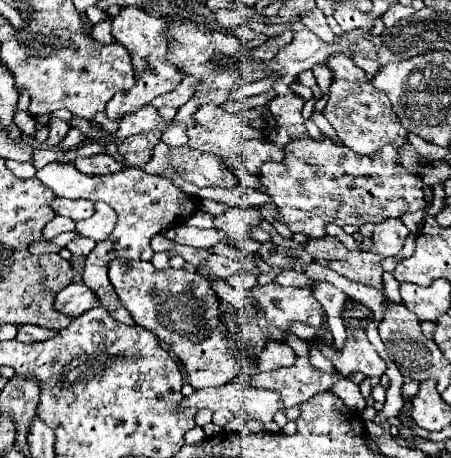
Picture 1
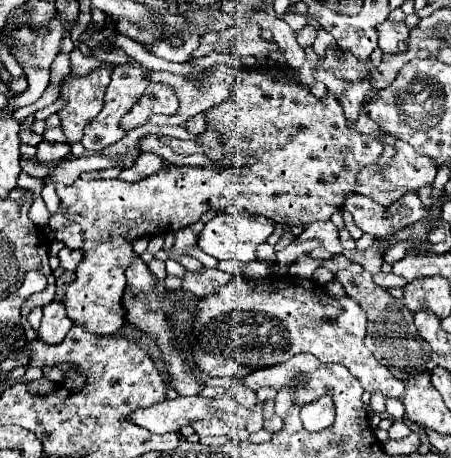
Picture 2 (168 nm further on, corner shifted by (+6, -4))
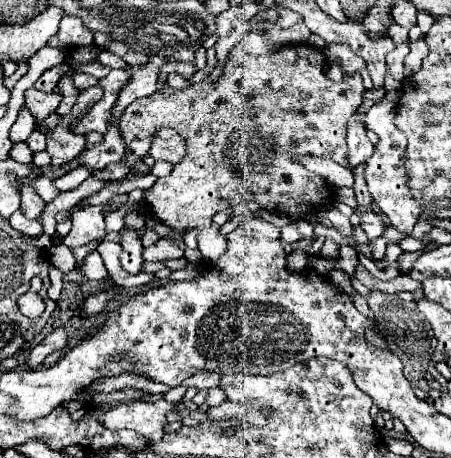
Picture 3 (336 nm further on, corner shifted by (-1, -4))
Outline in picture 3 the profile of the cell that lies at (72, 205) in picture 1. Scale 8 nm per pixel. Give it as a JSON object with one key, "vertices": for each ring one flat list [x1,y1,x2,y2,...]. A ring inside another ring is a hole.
{"vertices":[[40,176,40,178,32,180,32,186,34,186,36,194,38,194,44,202,52,202,52,200,60,194,60,192,54,188,54,184,52,184,52,180,50,180,48,176]]}

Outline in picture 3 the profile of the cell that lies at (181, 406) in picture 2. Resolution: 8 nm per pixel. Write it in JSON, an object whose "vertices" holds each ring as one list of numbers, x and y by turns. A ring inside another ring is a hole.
{"vertices":[[166,400,158,402,126,402,116,408,110,408,100,414,100,424,108,430,130,428,148,438,148,442,160,442,164,436,166,412,172,410,174,404]]}

